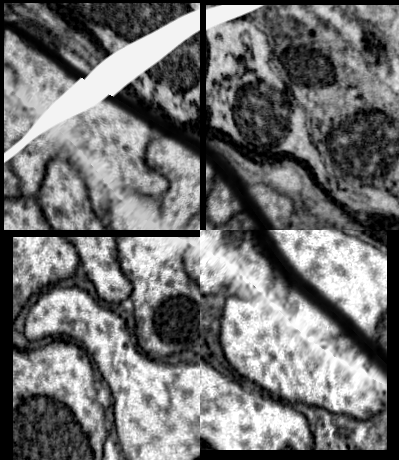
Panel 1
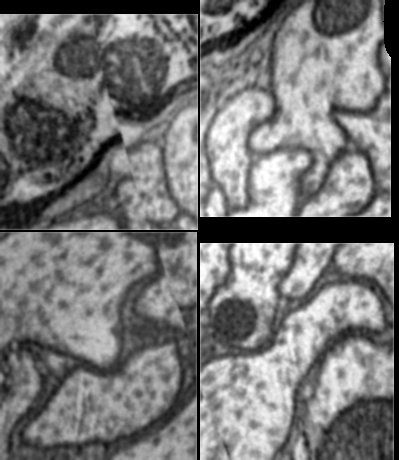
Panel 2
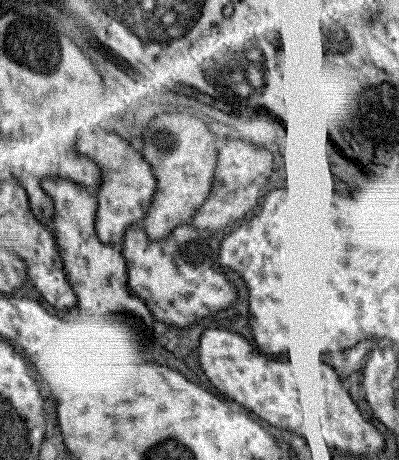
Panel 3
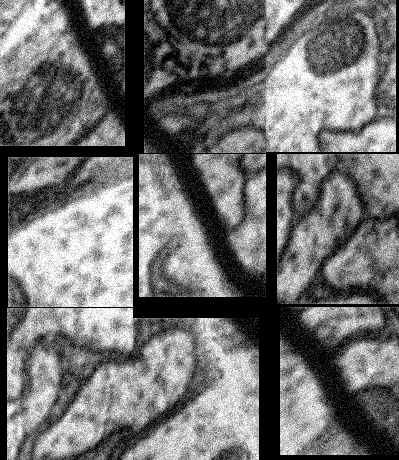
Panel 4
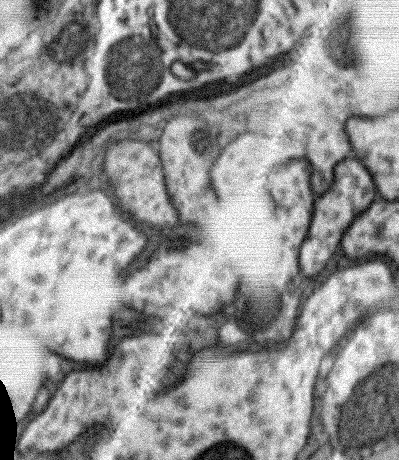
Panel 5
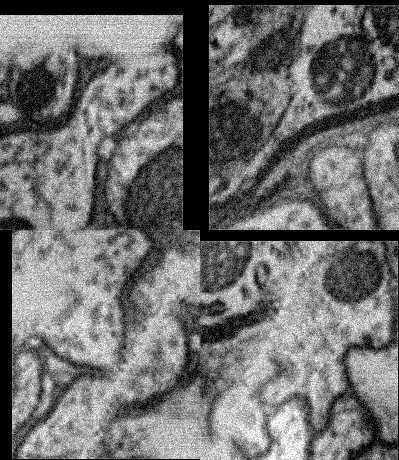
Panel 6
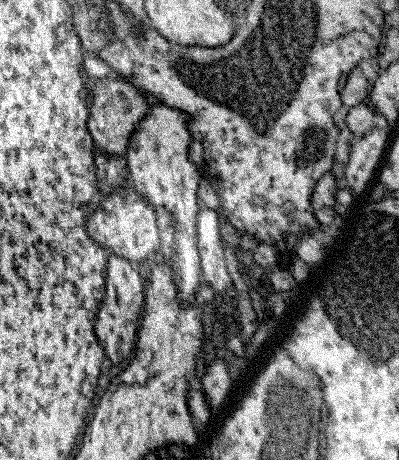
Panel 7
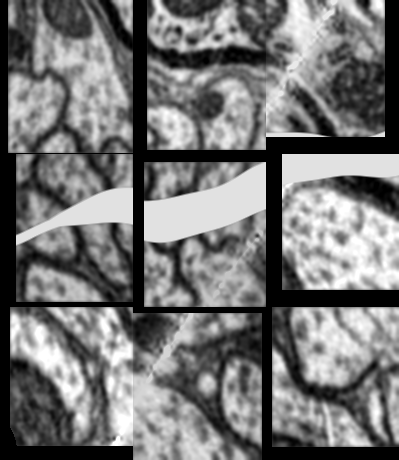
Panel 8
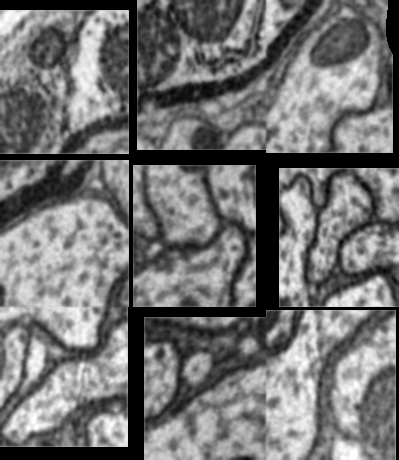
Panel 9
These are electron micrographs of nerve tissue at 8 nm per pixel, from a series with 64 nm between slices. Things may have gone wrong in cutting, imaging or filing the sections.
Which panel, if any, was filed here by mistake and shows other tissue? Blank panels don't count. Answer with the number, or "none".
7

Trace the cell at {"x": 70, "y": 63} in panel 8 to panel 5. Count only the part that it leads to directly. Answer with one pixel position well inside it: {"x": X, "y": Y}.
{"x": 321, "y": 95}

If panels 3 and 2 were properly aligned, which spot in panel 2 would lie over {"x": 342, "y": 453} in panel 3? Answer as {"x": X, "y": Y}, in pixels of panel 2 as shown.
{"x": 60, "y": 451}

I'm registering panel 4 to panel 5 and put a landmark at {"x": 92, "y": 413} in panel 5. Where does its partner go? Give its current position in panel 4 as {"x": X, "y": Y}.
{"x": 121, "y": 412}

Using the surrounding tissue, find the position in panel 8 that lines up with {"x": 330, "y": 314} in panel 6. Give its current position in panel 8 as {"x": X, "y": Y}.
{"x": 84, "y": 55}

